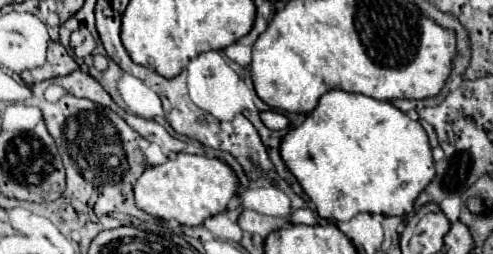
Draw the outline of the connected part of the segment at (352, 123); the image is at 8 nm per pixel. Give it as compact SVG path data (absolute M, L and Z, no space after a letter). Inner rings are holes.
M344 90L326 92L314 112L308 114L302 126L290 130L280 144L280 154L298 178L304 192L316 204L318 216L342 222L350 220L360 212L384 214L384 216L406 216L414 210L418 194L434 178L434 160L428 146L428 136L420 122L410 120L390 102L380 102L364 94L352 94Z

